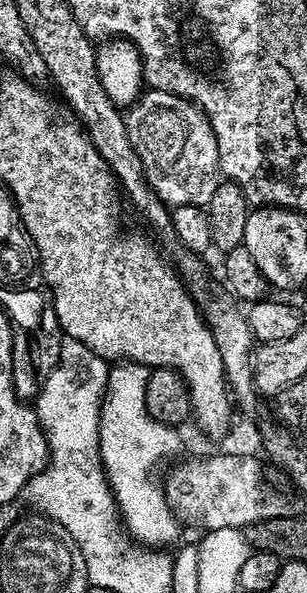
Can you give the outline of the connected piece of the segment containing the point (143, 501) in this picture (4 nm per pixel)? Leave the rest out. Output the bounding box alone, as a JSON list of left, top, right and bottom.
[100,361,182,547]

